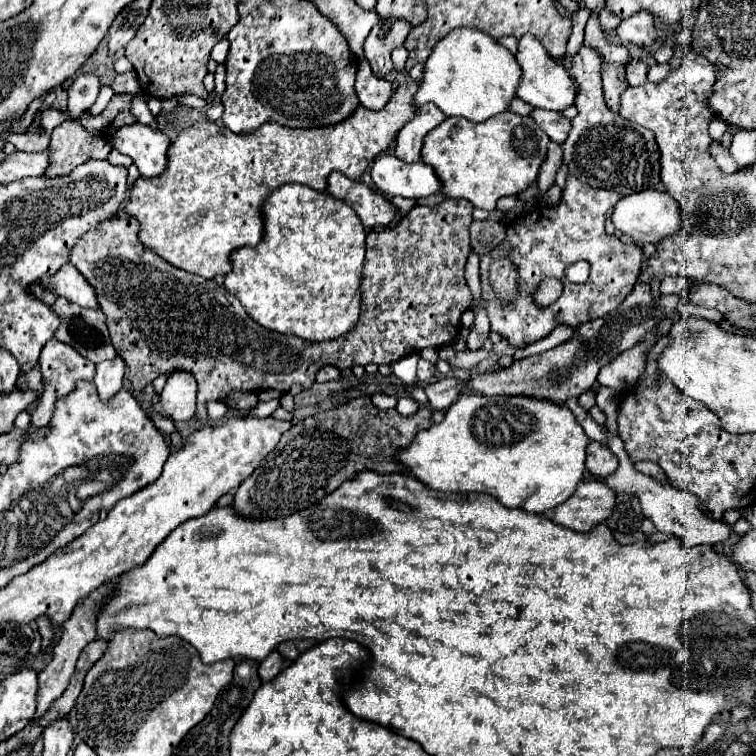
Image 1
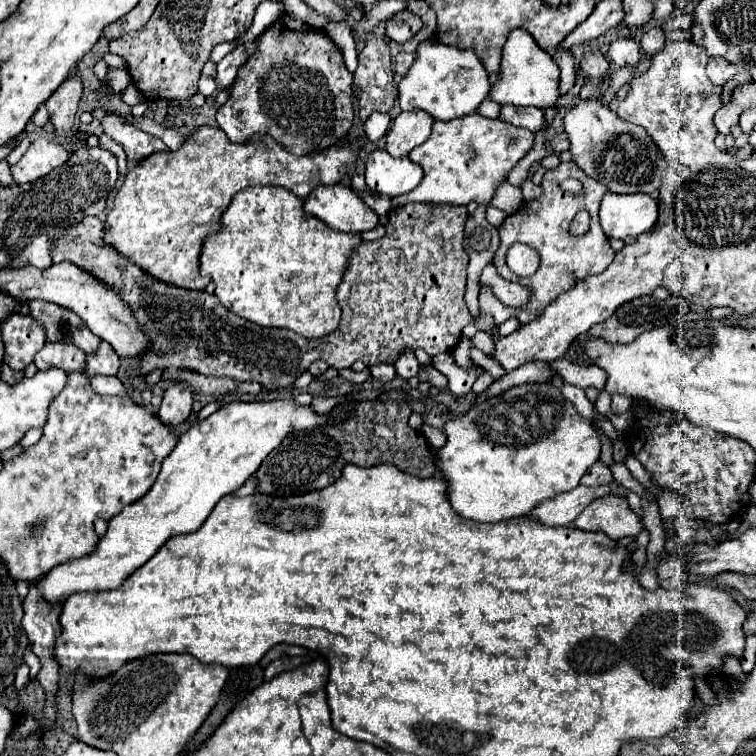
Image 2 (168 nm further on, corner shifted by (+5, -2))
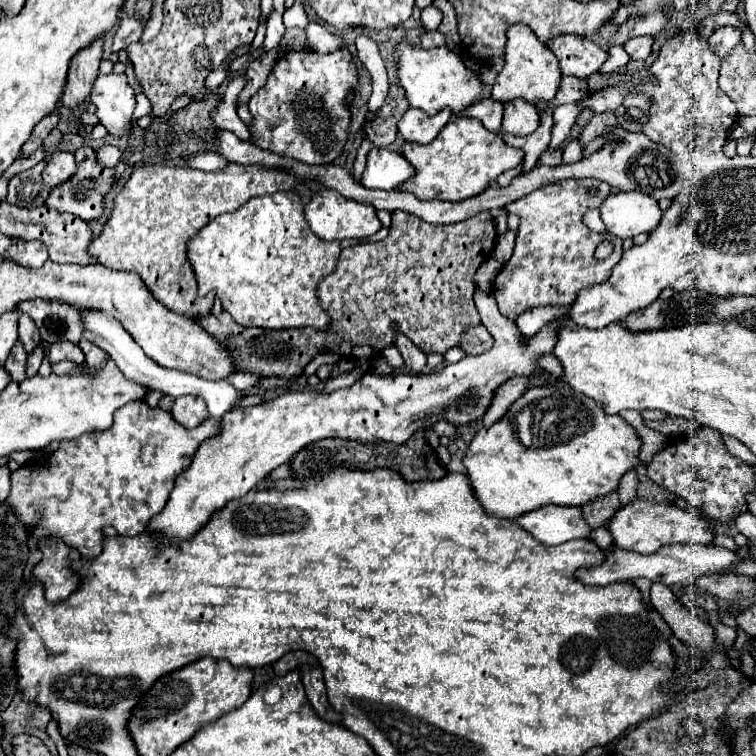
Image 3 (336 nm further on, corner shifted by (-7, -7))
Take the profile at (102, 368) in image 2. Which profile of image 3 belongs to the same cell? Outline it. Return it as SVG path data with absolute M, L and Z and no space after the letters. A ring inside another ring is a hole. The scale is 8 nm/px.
M82 338L82 342L80 342L78 346L84 350L84 354L86 354L86 364L88 364L88 366L102 366L102 364L108 360L108 356L104 354L104 350L100 350L96 344L92 344L92 342L84 340L84 338ZM86 346L88 346L88 352L86 352Z

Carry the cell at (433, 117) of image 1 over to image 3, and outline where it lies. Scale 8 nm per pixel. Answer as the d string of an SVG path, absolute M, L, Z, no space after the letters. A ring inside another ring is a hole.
M408 108L398 122L398 132L406 142L416 142L416 144L432 142L436 134L444 128L444 124L450 120L450 116L452 116L450 108L444 108L434 116L424 114L424 110L420 108Z

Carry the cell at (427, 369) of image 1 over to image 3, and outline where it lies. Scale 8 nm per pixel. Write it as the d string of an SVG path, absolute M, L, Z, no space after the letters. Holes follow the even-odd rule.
M396 334L396 340L394 340L396 344L396 348L398 348L398 352L402 354L402 358L404 358L404 364L406 364L406 368L410 370L410 372L422 372L422 368L426 366L426 356L424 356L424 352L420 350L420 348L416 348L416 346L412 346L412 342L408 342L408 338L404 338L404 334Z

